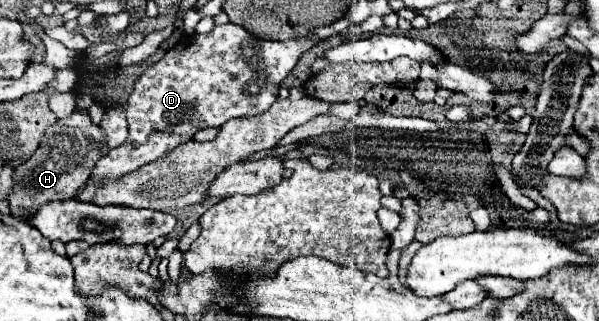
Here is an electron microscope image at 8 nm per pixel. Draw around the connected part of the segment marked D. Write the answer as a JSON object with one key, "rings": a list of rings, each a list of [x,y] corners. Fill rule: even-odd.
{"rings":[[[234,23],[214,25],[210,33],[184,37],[134,83],[126,103],[128,139],[98,159],[92,177],[116,181],[190,141],[200,129],[216,129],[236,117],[262,115],[276,101],[282,79],[316,41],[312,33],[290,41],[264,41]]]}

